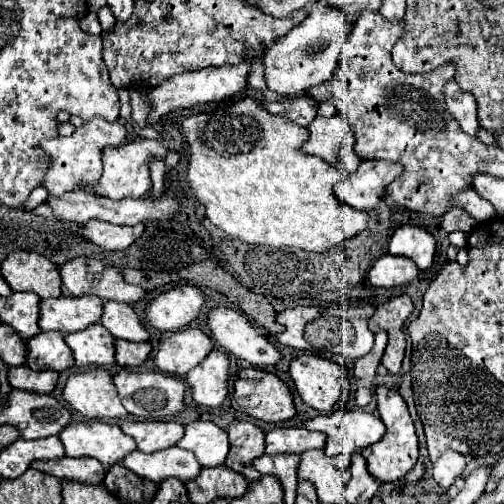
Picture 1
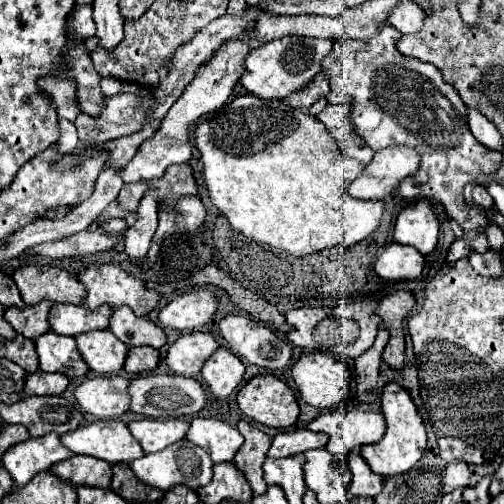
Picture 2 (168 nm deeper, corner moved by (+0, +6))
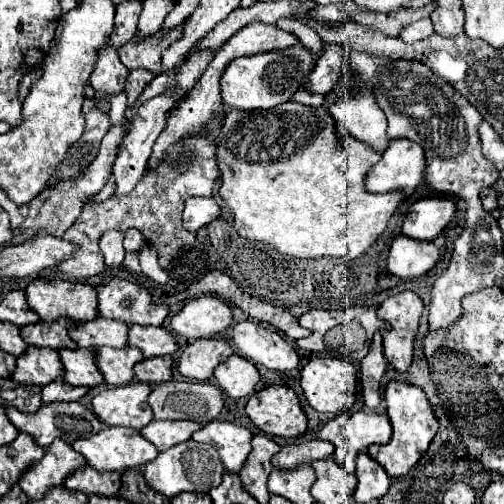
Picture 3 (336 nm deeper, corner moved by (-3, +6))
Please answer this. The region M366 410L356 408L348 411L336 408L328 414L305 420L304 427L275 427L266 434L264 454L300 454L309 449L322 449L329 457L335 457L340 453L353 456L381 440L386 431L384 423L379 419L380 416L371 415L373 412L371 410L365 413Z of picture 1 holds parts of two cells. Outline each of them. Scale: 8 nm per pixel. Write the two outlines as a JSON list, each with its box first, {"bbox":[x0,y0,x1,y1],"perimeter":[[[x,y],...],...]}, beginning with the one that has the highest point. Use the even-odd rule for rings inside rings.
[{"bbox":[304,408,386,457],"perimeter":[[[336,408],[328,414],[305,420],[304,426],[311,431],[326,433],[327,439],[322,450],[325,455],[335,457],[341,453],[353,456],[381,440],[386,431],[380,416],[371,415],[371,410],[365,413],[366,410]]]},{"bbox":[264,427,326,454],"perimeter":[[[275,427],[265,437],[264,454],[300,454],[309,449],[325,447],[326,433],[311,431],[306,427]]]}]

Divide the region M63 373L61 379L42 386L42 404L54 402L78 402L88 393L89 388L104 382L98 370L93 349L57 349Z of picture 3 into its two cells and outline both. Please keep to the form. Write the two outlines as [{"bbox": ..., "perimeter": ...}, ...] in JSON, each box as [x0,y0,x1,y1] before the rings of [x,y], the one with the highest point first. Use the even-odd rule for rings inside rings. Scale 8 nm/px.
[{"bbox":[57,348,104,387],"perimeter":[[[61,348],[57,349],[63,373],[61,380],[73,386],[97,387],[104,382],[102,372],[98,370],[93,349]]]},{"bbox":[42,379,89,404],"perimeter":[[[61,379],[42,386],[42,404],[54,402],[78,402],[88,393],[89,388],[84,386],[73,386]]]}]

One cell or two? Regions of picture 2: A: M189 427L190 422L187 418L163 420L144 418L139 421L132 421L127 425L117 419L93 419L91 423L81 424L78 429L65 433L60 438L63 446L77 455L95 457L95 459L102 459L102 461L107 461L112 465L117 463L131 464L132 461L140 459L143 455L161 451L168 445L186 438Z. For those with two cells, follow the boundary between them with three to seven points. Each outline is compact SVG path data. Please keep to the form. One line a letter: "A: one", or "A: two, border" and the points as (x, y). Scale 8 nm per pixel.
A: two, border (127, 425), (126, 427), (130, 434), (146, 453)

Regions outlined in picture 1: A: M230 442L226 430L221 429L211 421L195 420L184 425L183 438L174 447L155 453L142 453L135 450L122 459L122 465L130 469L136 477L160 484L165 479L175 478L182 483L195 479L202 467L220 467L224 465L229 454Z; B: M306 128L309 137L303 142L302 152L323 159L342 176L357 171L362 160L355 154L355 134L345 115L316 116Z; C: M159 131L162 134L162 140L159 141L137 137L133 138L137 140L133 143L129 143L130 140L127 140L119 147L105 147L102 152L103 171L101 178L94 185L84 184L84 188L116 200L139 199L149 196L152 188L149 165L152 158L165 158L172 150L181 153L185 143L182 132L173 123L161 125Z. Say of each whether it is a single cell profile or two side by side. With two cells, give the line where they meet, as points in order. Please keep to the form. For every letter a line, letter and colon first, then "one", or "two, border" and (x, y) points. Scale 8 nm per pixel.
A: two, border (176, 445), (189, 450), (202, 466)
B: one
C: one

